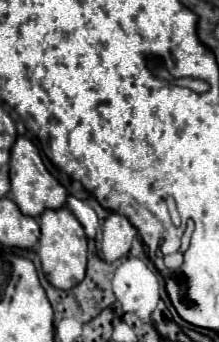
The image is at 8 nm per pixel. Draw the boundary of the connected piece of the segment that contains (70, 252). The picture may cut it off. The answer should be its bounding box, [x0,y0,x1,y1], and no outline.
[39,209,87,289]

